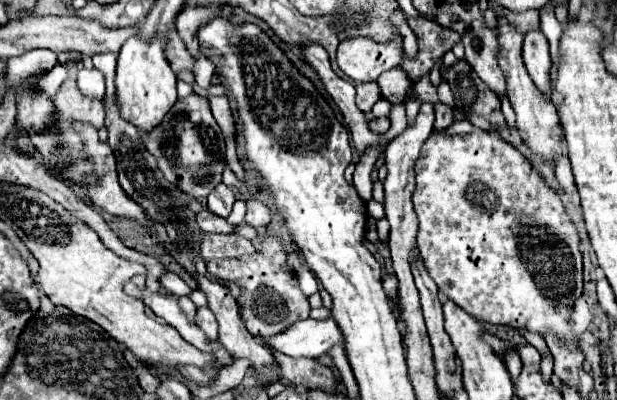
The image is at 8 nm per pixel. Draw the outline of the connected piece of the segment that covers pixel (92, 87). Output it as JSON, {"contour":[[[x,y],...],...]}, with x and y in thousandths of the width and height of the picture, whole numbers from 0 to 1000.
{"contour":[[[128,175],[125,180],[125,220],[135,240],[151,250],[167,250],[170,235],[170,200],[160,175]]]}

